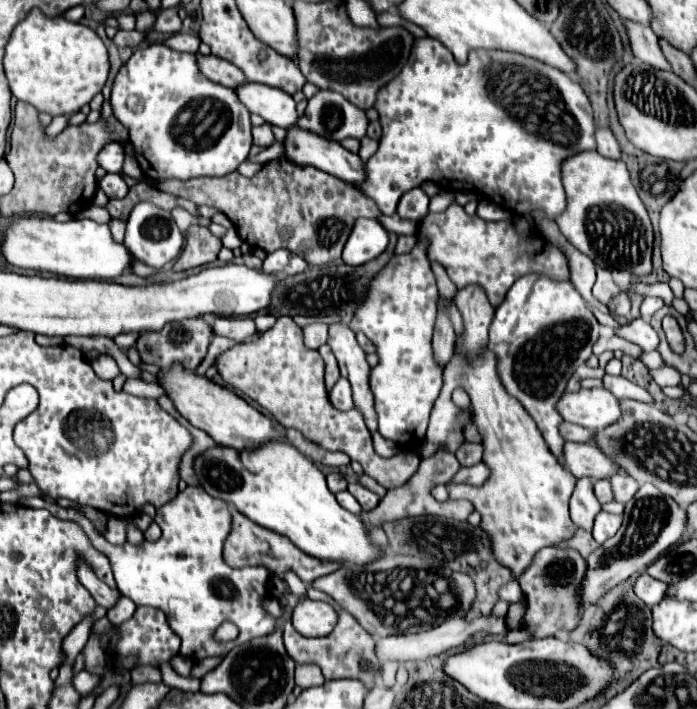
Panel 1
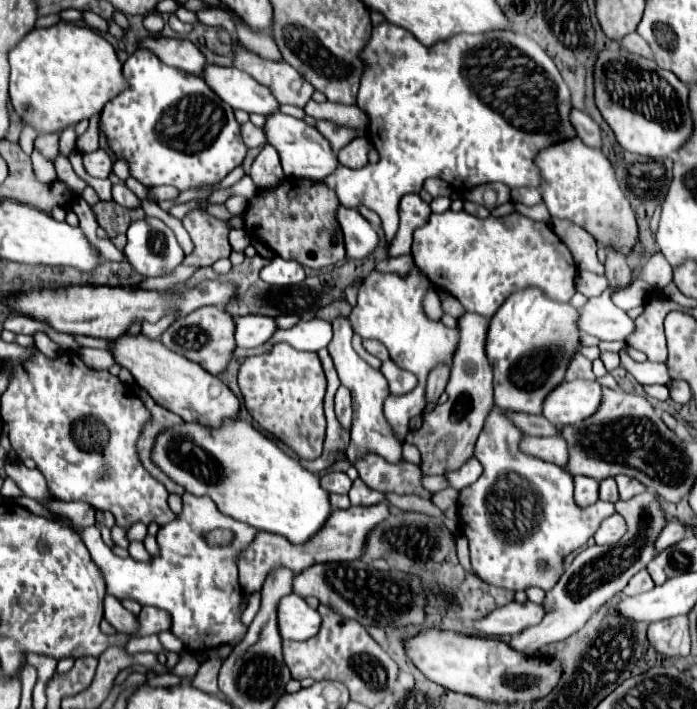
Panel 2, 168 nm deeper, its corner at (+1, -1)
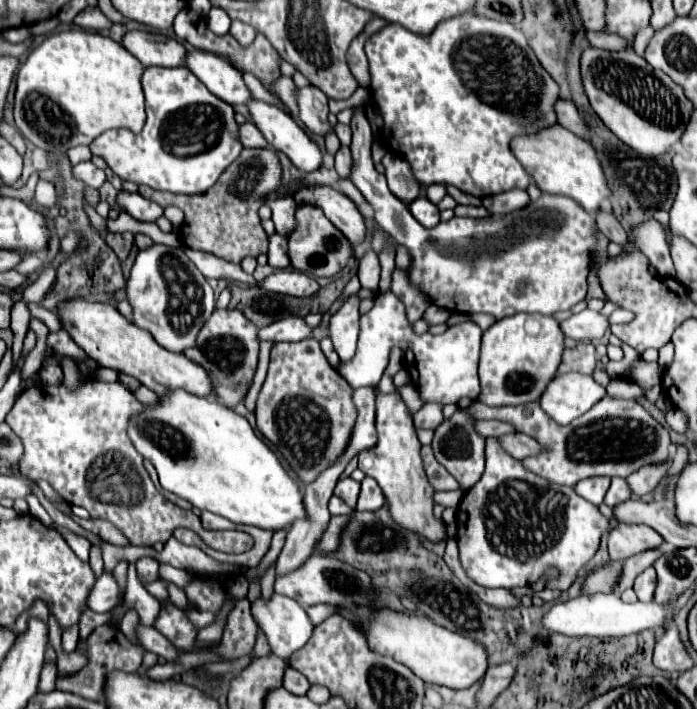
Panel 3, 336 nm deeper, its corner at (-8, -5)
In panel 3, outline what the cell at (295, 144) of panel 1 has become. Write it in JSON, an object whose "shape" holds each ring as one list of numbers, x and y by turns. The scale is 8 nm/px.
{"shape":[[260,99,246,103,252,123,264,133,268,145,282,151,302,171,314,171,322,165,322,153,318,145,304,133,304,129,282,109]]}

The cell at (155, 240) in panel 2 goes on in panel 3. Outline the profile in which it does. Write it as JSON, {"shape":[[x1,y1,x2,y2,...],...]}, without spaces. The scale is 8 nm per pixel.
{"shape":[[154,245,150,249,144,249,138,253,136,263,132,267,130,279,126,283,126,299,132,305,132,323,138,325,140,329,146,329,158,345,162,345,168,351,182,353,188,347,196,345,196,337,208,317,214,311,214,291,208,285,206,277,196,269,196,265,184,255,182,247,168,247,168,245]]}

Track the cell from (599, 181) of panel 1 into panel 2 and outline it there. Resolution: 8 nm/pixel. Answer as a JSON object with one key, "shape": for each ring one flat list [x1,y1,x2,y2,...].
{"shape":[[575,137,575,141,563,141,553,145,553,149,543,149,543,153,535,157,535,163,539,163,543,173,541,193,551,217,567,219,583,227,597,243,615,249,625,257,635,249,639,243,635,213,619,187,611,161,601,151,583,145,583,141]]}

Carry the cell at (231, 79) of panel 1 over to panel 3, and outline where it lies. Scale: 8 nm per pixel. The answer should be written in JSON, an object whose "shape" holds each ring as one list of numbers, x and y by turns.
{"shape":[[128,31,122,37,122,45,144,65,144,67,178,67,184,61,186,49,176,39,164,37,162,33,150,31]]}

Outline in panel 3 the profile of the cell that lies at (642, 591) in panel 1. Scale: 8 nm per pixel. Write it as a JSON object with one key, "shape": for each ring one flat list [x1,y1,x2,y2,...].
{"shape":[[648,567,636,577,634,591,640,601,652,601,654,589,656,589,656,571,654,571,654,567]]}

